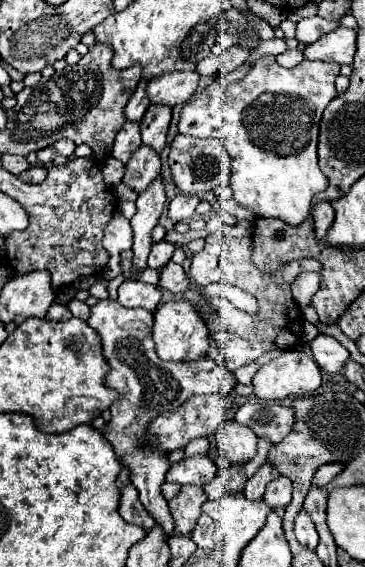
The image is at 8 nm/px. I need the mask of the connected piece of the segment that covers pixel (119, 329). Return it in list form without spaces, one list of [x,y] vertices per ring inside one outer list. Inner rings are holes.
[[[99,300],[91,306],[91,316],[87,320],[101,336],[103,354],[111,366],[111,372],[105,380],[111,388],[115,388],[121,398],[111,404],[111,420],[107,428],[107,440],[113,444],[115,452],[123,456],[123,462],[131,468],[131,482],[139,490],[139,500],[145,510],[159,522],[167,534],[171,536],[171,514],[167,508],[167,500],[161,496],[161,484],[165,482],[165,474],[169,470],[167,454],[153,450],[153,442],[143,438],[147,424],[155,420],[159,414],[179,408],[187,398],[195,394],[229,394],[237,384],[235,374],[227,372],[225,366],[219,366],[211,356],[191,364],[171,364],[159,360],[155,354],[151,326],[153,314],[143,308],[127,308],[115,300]]]

